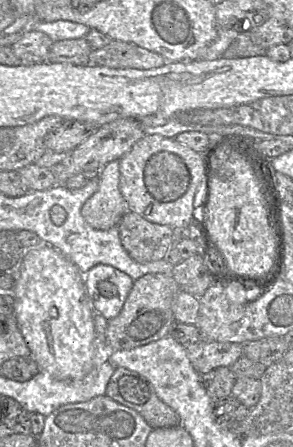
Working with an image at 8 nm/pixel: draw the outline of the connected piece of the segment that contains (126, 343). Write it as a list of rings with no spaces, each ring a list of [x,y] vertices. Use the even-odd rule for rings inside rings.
[[[146,274],[134,281],[120,313],[110,320],[106,329],[109,351],[129,350],[169,335],[175,321],[173,301],[180,287],[171,274]]]

